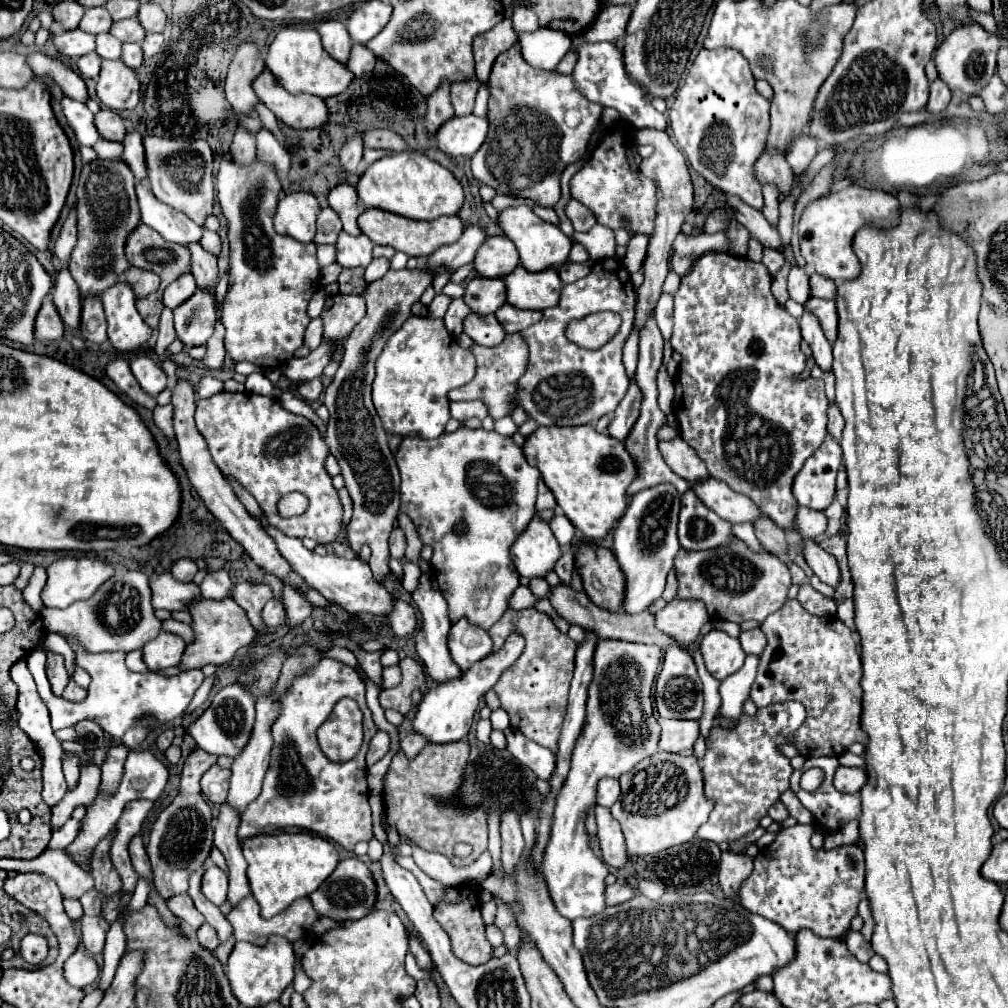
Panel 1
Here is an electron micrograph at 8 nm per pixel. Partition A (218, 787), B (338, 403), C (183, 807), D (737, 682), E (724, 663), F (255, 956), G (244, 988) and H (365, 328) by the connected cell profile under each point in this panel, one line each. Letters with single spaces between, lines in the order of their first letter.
A
B H
C
D
E
F G

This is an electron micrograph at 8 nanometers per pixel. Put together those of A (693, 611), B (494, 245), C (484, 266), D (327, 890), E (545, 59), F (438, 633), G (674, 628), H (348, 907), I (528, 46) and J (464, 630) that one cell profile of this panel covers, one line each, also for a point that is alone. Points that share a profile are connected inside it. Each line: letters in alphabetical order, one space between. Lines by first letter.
A G
B C
D H
E I
F
J

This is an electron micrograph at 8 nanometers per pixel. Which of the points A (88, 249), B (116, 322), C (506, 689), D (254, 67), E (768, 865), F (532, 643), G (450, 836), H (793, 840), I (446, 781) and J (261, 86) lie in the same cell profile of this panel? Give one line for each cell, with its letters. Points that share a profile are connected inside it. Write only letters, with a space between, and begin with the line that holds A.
A
B
C F
D
E H
G I
J

